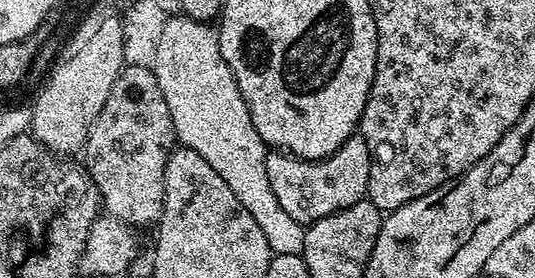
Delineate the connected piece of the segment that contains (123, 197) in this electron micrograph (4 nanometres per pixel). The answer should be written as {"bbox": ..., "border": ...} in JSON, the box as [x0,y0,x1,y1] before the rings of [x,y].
{"bbox":[83,65,174,227],"border":[[[143,65],[121,70],[83,150],[84,172],[100,193],[104,212],[131,227],[156,226],[163,211],[163,175],[174,148],[171,111],[167,111],[167,99],[159,91],[152,68]]]}

